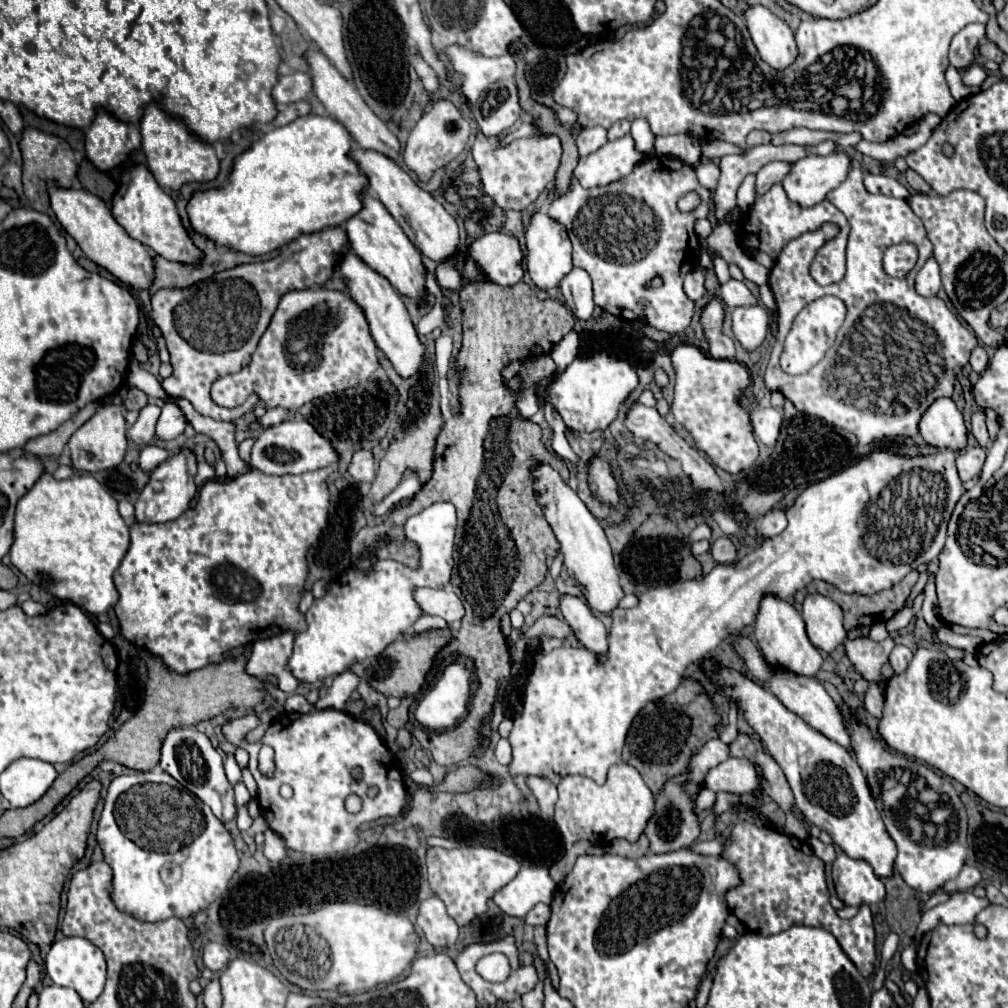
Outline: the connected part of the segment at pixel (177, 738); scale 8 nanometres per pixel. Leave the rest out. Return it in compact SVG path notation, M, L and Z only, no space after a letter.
M176 728L170 730L164 744L162 744L162 758L160 766L164 772L168 772L172 778L176 778L184 788L188 788L194 796L198 796L204 804L208 804L214 812L214 816L228 824L236 818L236 802L234 802L234 790L230 782L226 780L220 754L210 744L208 736L198 732L196 728Z

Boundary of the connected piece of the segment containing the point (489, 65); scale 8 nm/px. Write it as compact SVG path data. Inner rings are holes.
M450 46L446 48L446 58L450 62L452 72L462 74L462 86L460 94L474 104L480 96L480 92L496 82L496 80L506 80L514 76L516 64L510 54L498 56L498 58L484 58L480 54L474 54L462 46Z

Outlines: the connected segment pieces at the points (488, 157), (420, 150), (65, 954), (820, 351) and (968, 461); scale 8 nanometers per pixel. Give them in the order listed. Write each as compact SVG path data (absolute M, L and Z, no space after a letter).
M480 130L472 144L472 156L478 166L484 192L504 210L522 210L530 206L540 192L554 180L560 166L562 144L556 134L532 134L502 146L502 136L484 136Z
M444 98L434 100L432 108L426 114L422 114L418 124L410 132L410 138L404 148L404 162L418 174L420 180L428 180L436 170L444 168L466 148L468 138L470 138L470 124L468 120L464 120L456 104Z
M62 938L52 944L48 956L46 956L46 974L52 978L58 986L74 988L84 1004L92 1004L104 990L106 982L106 960L100 948L96 948L92 942L84 938Z
M822 296L822 298L814 300L812 304L804 306L800 310L800 314L796 316L792 330L788 332L786 342L784 342L784 350L782 350L782 358L780 358L780 366L784 368L784 372L804 374L812 366L816 366L824 358L826 350L834 344L836 332L844 322L844 316L846 316L846 306L836 296Z
M980 446L968 448L968 452L966 452L966 454L958 456L956 466L958 466L958 474L960 474L962 482L972 480L974 476L978 476L978 474L980 474L980 470L982 470L984 460L986 460L986 452L984 452L984 448L980 448Z

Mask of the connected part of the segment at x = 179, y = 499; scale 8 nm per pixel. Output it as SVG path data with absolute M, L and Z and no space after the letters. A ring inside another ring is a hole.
M180 448L174 456L170 456L166 462L160 462L152 474L150 474L150 480L146 484L146 488L140 492L138 500L136 500L136 520L138 522L170 522L170 520L176 520L190 504L190 500L194 498L196 494L196 484L194 484L194 476L196 476L196 470L198 470L198 464L196 464L196 454L188 448ZM148 502L156 502L158 510L148 514L146 510L146 504Z

